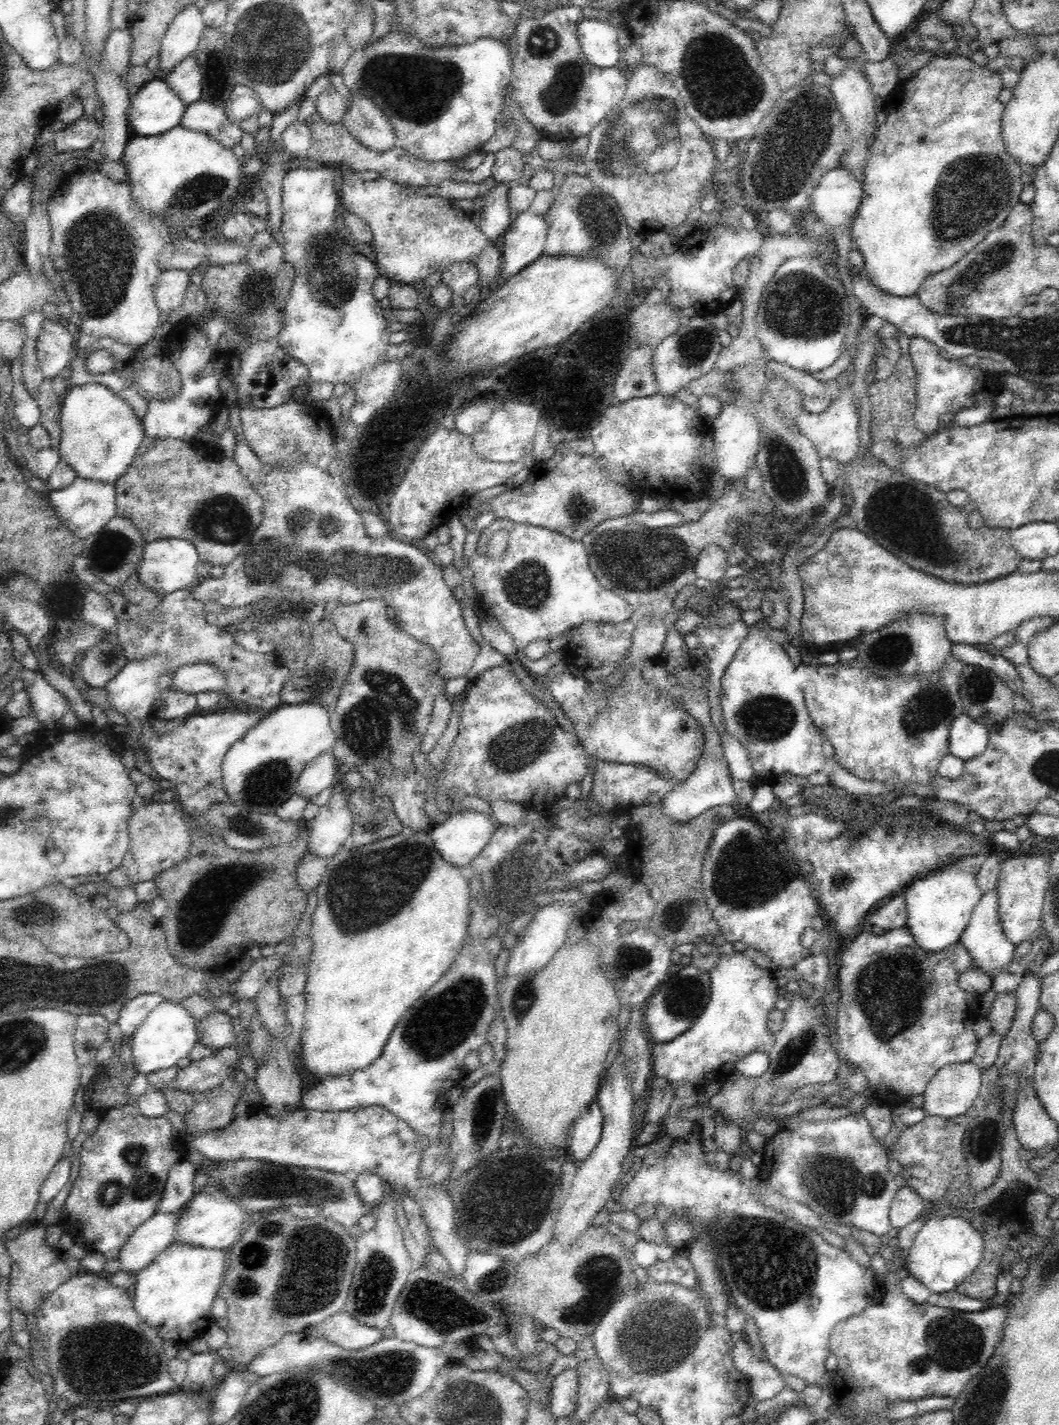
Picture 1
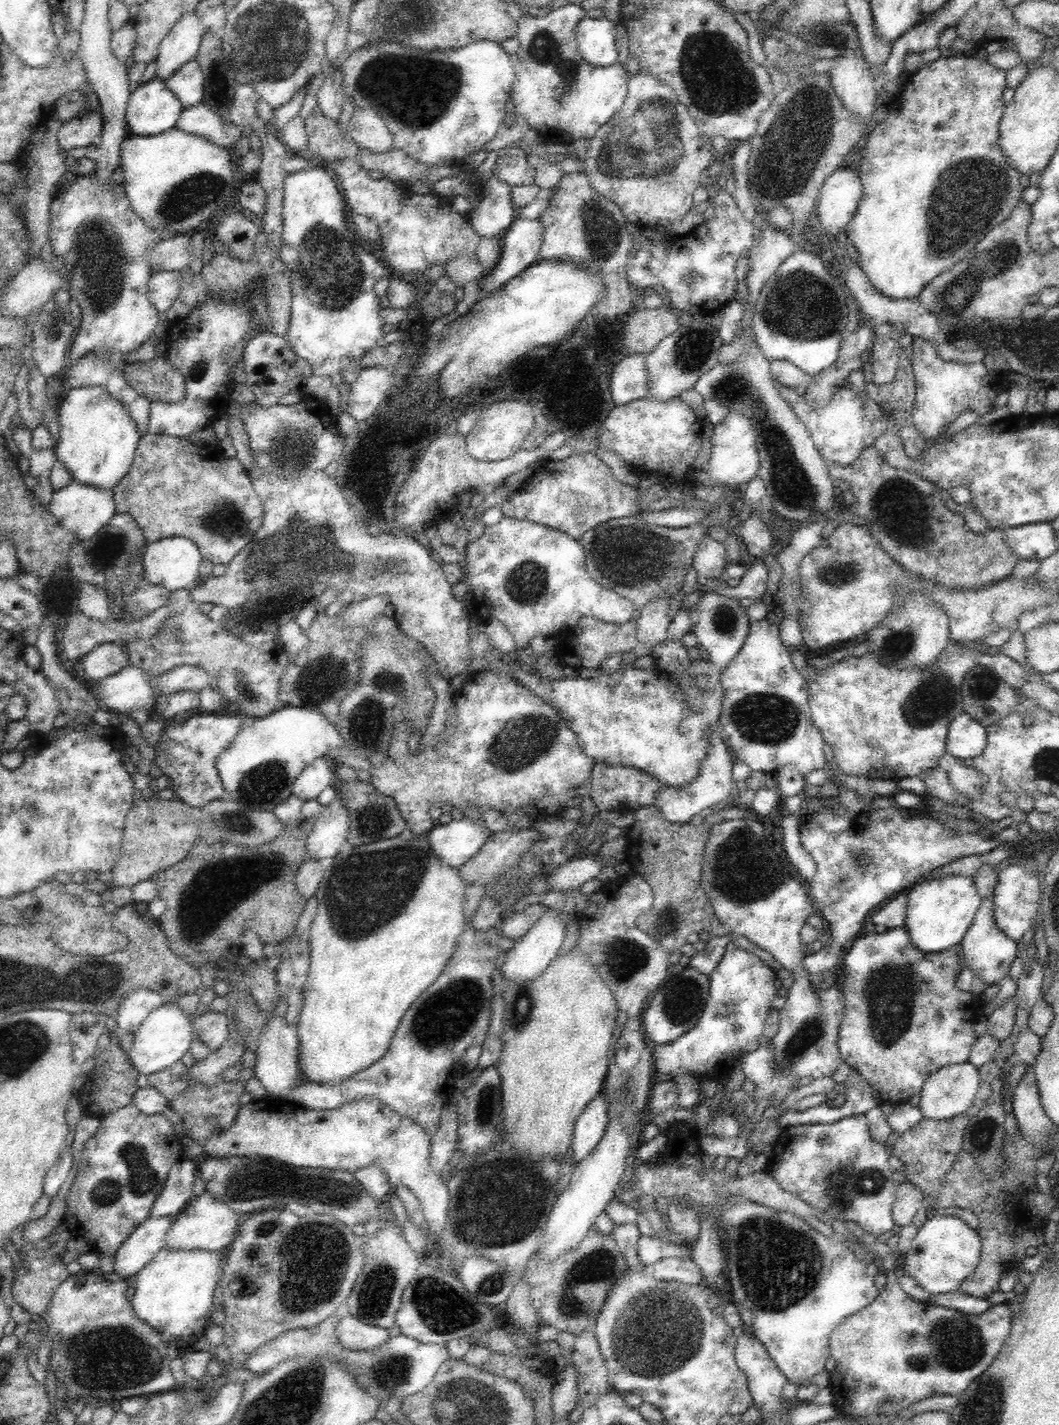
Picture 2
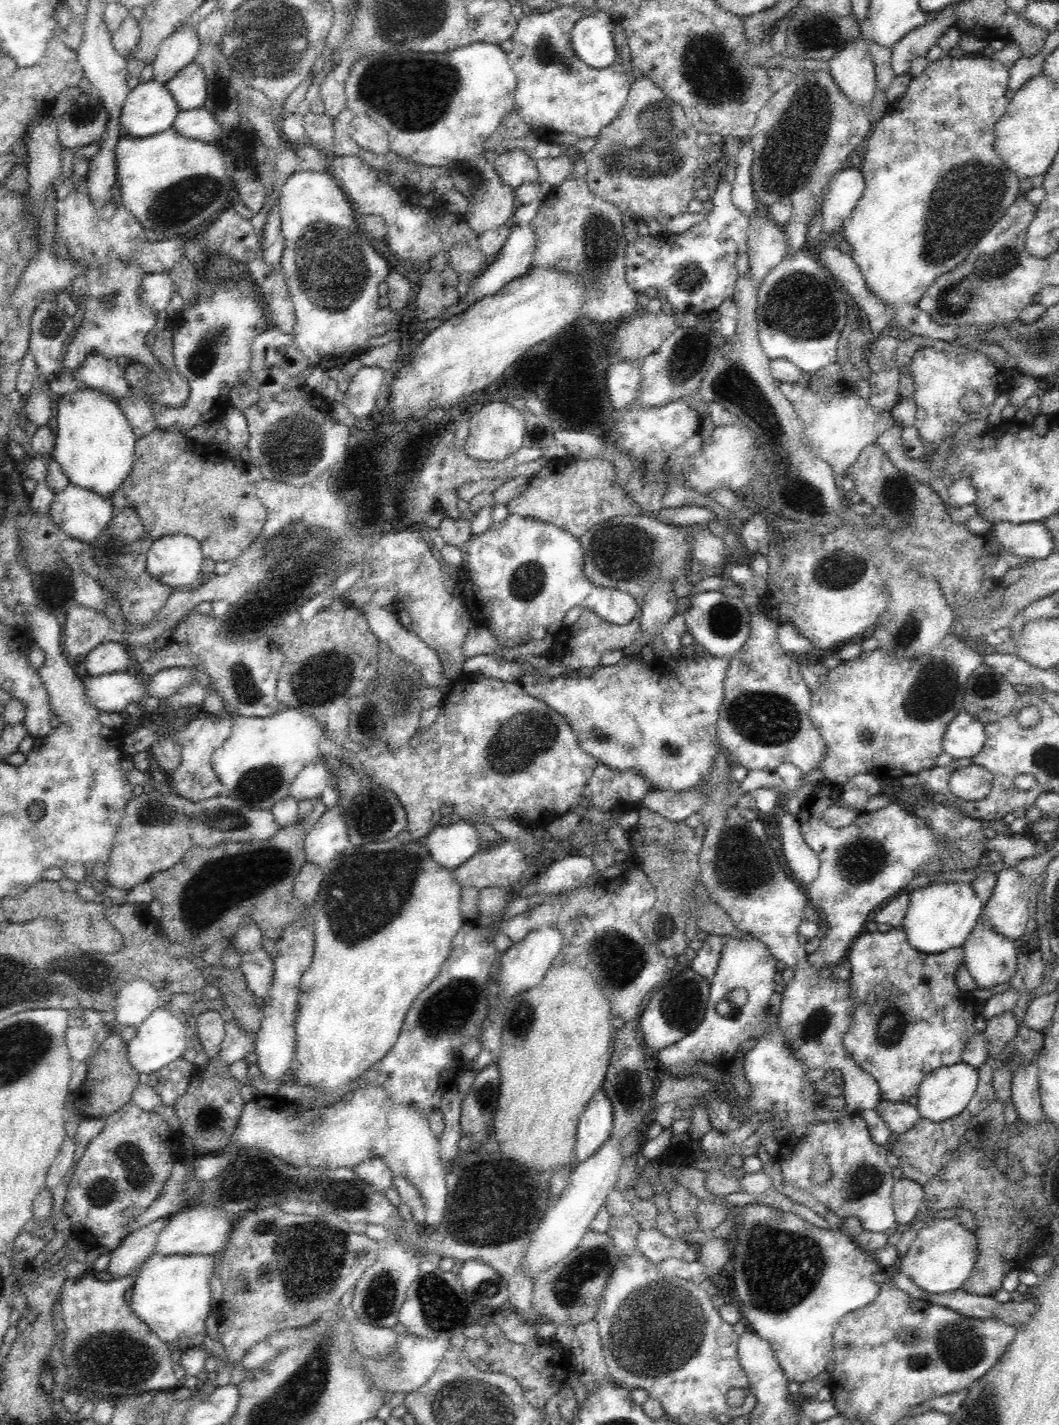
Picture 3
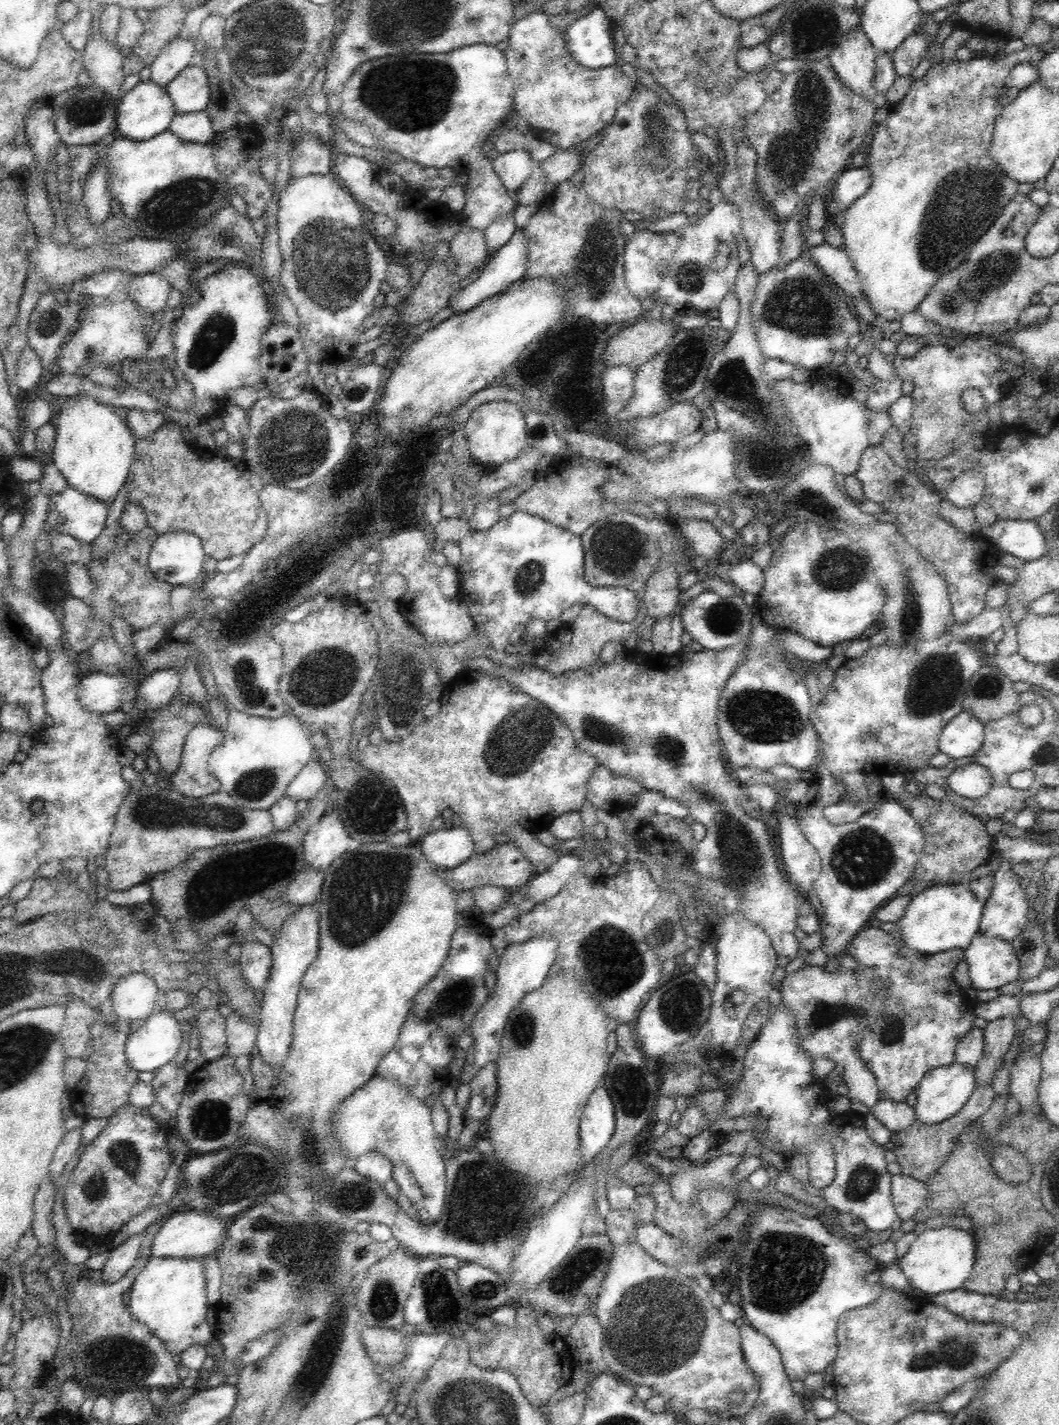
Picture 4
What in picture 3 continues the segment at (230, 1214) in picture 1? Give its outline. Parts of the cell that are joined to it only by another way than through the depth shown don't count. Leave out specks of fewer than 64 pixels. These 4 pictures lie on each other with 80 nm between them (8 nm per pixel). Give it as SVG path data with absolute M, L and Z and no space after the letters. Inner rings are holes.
M198 1204L176 1212L167 1219L162 1232L158 1234L154 1253L163 1255L219 1255L218 1250L222 1250L229 1240L230 1232L234 1226L235 1217L229 1215L220 1208L209 1206L208 1204Z

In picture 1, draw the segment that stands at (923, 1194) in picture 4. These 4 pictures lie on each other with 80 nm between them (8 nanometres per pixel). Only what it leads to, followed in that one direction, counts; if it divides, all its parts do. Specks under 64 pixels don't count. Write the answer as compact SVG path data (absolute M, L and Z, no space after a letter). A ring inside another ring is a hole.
M908 1185L902 1186L893 1198L889 1221L894 1228L904 1228L919 1218L926 1206L923 1198Z

